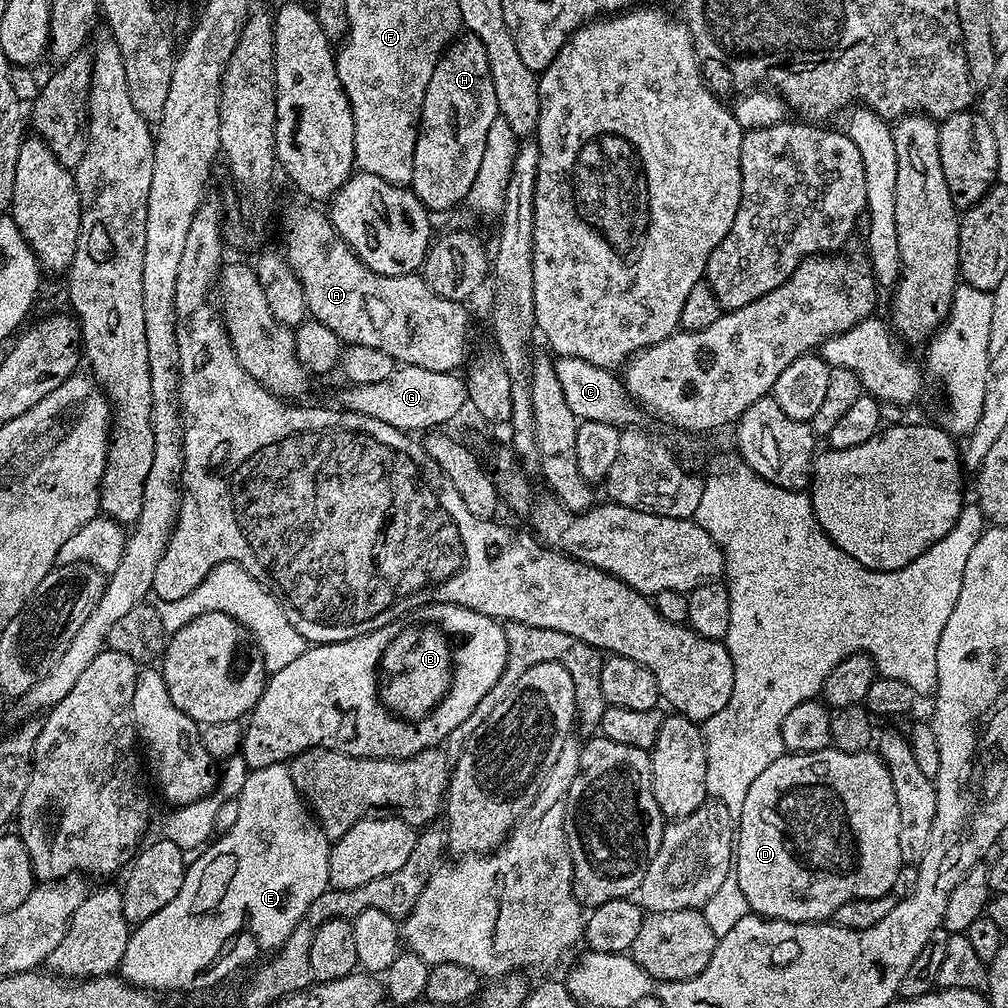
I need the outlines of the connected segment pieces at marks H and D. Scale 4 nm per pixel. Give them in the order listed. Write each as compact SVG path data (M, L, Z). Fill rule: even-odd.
M461 35L445 48L438 66L434 66L420 111L410 187L429 213L463 205L474 178L478 178L478 166L482 166L482 153L486 151L486 133L497 115L486 46L476 36Z
M829 746L817 752L788 752L770 762L770 766L766 766L766 770L762 770L762 774L754 778L754 783L746 793L746 802L742 802L734 845L734 879L742 886L749 909L755 915L765 916L768 920L785 920L799 924L831 921L842 902L889 895L902 864L902 850L898 850L898 798L894 798L894 782L890 770L886 770L875 751L843 752Z

